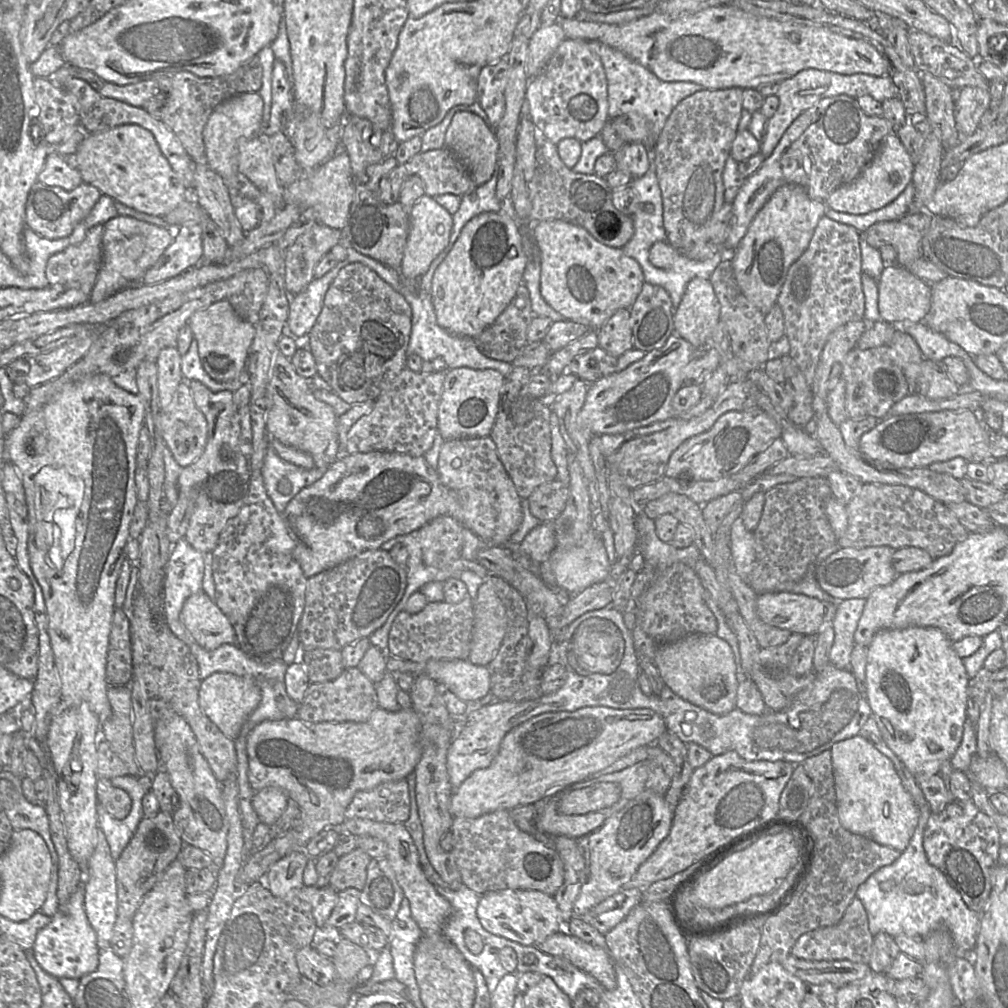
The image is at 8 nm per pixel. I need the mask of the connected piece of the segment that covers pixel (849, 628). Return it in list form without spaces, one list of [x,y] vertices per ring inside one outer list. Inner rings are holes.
[[[851,598],[839,601],[832,626],[835,632],[830,651],[830,663],[838,669],[851,668],[851,652],[855,645],[854,635],[863,613],[866,599]]]

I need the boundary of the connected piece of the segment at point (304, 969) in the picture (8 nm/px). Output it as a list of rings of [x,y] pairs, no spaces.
[[[312,945],[297,951],[296,963],[301,976],[320,986],[328,985],[336,977],[332,960],[319,954]]]

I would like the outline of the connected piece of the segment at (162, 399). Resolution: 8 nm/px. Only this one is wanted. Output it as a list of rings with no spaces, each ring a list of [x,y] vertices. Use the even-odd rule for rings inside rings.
[[[176,347],[162,349],[156,358],[158,400],[160,410],[172,402],[178,385],[184,380],[181,372],[181,355]]]

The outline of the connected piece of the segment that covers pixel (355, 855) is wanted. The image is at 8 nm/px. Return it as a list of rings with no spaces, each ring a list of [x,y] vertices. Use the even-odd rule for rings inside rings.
[[[362,849],[354,850],[339,857],[329,877],[323,881],[337,892],[353,887],[361,891],[365,885],[367,866],[372,858]]]

